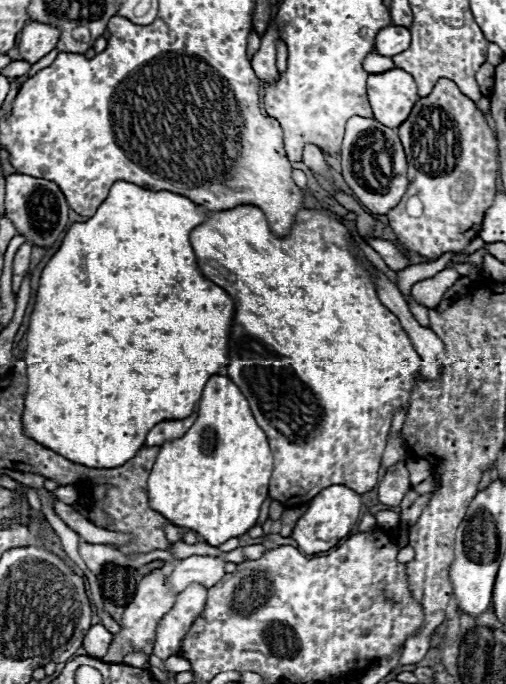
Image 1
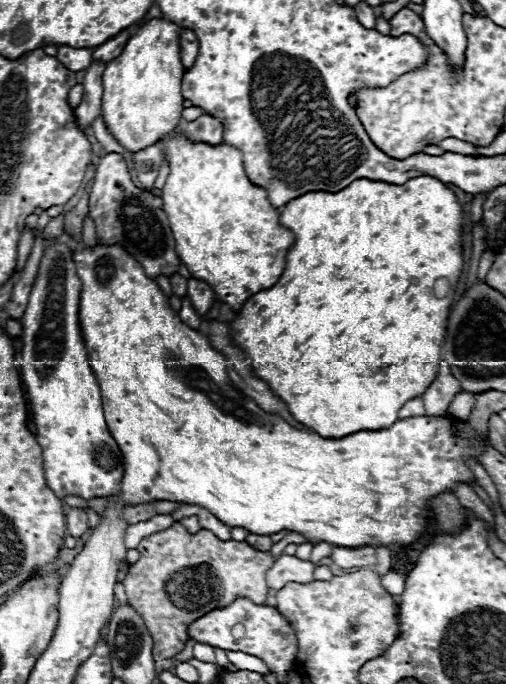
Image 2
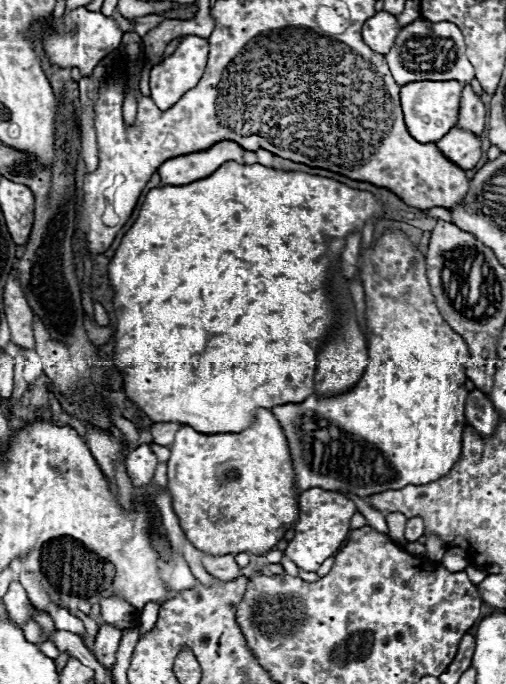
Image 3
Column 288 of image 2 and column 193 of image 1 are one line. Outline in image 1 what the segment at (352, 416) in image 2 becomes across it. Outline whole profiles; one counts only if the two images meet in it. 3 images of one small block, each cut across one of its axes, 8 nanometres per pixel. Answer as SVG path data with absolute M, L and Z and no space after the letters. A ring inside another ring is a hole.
M116 182L110 188L108 198L98 208L98 212L88 222L74 224L68 230L68 234L62 240L62 246L42 270L36 304L30 316L28 346L26 346L26 358L24 358L26 370L28 370L28 392L26 392L26 404L22 414L24 432L30 438L54 450L56 454L68 458L70 462L76 462L88 468L116 468L138 454L152 426L164 420L188 418L194 412L208 378L218 374L218 370L228 364L228 338L230 338L232 318L236 310L234 298L224 288L216 286L212 280L208 280L200 272L196 254L192 250L190 232L206 220L208 220L208 210L204 206L198 206L190 198L184 198L182 194L174 194L168 190L152 192L132 182Z

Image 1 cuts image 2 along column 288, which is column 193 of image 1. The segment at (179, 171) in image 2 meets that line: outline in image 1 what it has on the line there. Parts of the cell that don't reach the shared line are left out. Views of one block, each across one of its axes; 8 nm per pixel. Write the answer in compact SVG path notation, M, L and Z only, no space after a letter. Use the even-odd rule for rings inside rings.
M244 204L230 210L218 210L208 214L208 220L200 226L196 226L190 234L190 242L194 248L194 254L198 258L198 266L204 272L208 280L222 286L236 302L236 316L234 326L230 334L230 362L226 364L226 374L232 378L232 382L242 390L242 394L248 398L250 408L260 424L260 428L266 432L272 454L274 454L274 474L270 480L270 496L272 500L282 502L286 508L308 504L320 490L332 486L332 484L344 484L356 494L370 492L378 482L378 470L380 470L380 458L386 446L386 436L390 432L390 424L396 412L408 410L410 406L410 394L416 386L416 380L420 376L420 356L416 354L408 334L400 326L400 320L378 300L376 294L376 278L374 272L368 270L352 252L352 234L350 230L338 220L330 210L300 210L296 214L292 232L284 238L270 232L266 218L260 208ZM210 262L218 262L222 268L228 270L228 276L218 272L210 266Z

